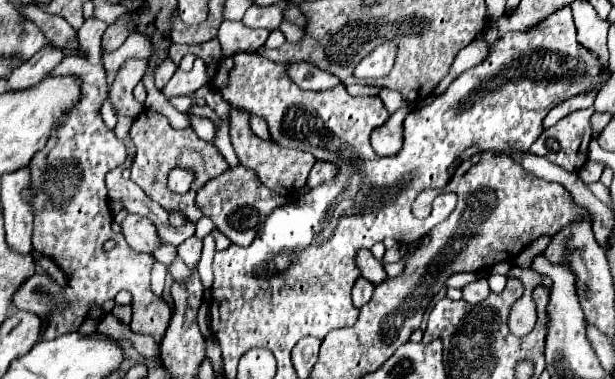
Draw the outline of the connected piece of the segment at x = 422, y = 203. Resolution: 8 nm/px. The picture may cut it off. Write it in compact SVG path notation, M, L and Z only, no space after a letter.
M425 189L417 199L415 199L415 203L413 203L413 213L415 215L429 215L431 213L431 203L433 203L433 199L437 197L439 193L431 193L431 189Z

